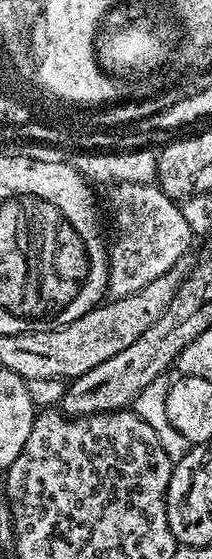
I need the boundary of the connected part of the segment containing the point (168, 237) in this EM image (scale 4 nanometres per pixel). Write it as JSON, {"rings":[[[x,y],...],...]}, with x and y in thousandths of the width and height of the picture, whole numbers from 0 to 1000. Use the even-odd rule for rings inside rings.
{"rings":[[[726,326],[693,329],[533,327],[500,336],[505,370],[524,376],[524,406],[542,422],[514,428],[505,460],[505,528],[566,535],[594,528],[646,524],[703,510],[703,503],[741,503],[835,465],[868,462],[901,442],[910,422],[892,410],[892,395],[873,395],[863,372],[830,358],[802,356]]]}

